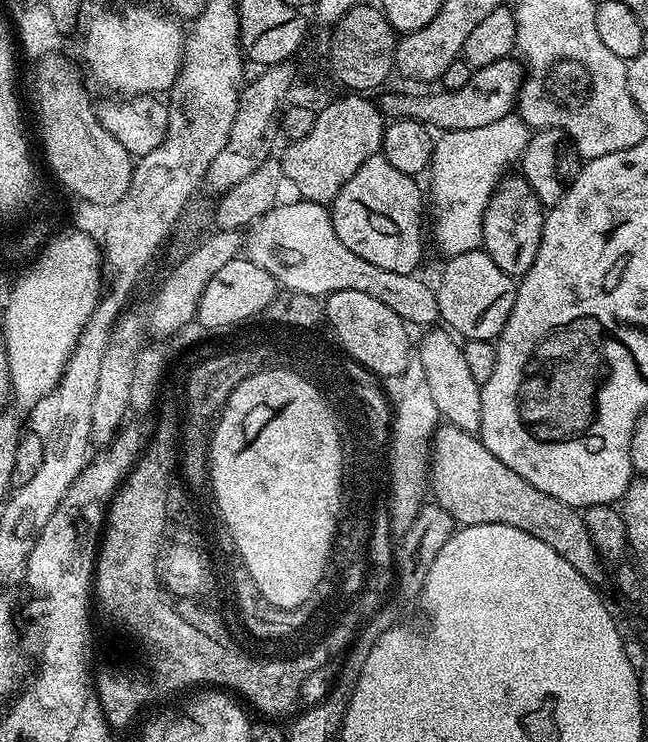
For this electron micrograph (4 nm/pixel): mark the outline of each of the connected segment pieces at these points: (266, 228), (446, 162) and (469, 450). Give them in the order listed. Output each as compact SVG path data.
M296 198L293 204L284 203L277 203L246 232L246 259L254 262L254 266L262 266L262 270L266 270L266 274L270 274L281 289L319 298L332 296L338 290L362 290L362 294L370 294L370 298L378 298L378 302L386 302L386 306L390 306L390 310L394 310L409 325L428 328L439 321L437 296L430 284L428 286L417 275L394 274L394 270L382 270L382 266L373 266L371 262L366 262L366 258L358 258L358 254L354 254L354 250L347 248L342 238L338 238L331 211L325 205L303 198Z
M518 114L502 118L498 122L490 122L490 126L478 126L478 130L454 130L445 132L435 141L432 150L430 177L432 176L432 200L436 203L436 240L451 258L458 254L477 251L483 245L482 218L496 185L509 171L508 168L519 161L526 150L530 129Z
M451 423L437 427L431 442L430 496L442 510L451 514L457 525L505 524L514 526L518 530L546 542L546 546L550 546L550 550L554 550L562 558L566 558L566 562L570 562L570 566L574 566L574 570L578 570L578 574L585 576L594 586L600 586L604 580L605 565L597 554L596 547L590 542L590 534L586 530L583 515L566 502L558 502L558 498L550 498L550 494L542 494L542 490L538 490L538 486L530 486L530 482L526 482L526 478L522 478L522 474L514 474L514 470L510 470L510 466L498 462L498 458L494 458L494 454L490 454L490 450L486 450L479 435L464 432Z

